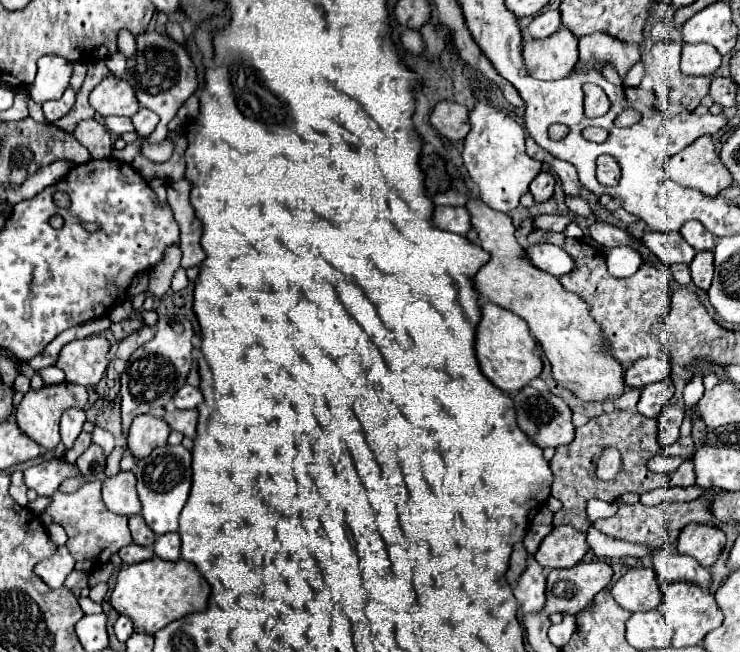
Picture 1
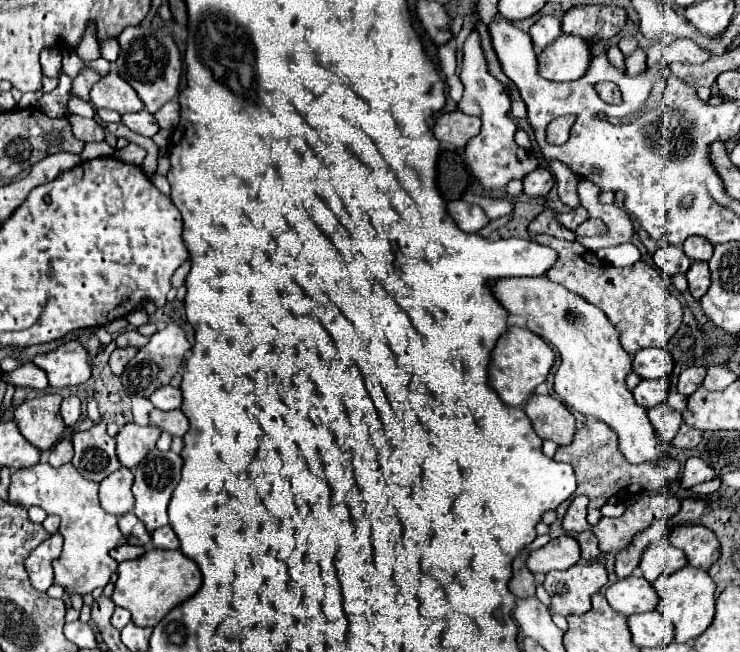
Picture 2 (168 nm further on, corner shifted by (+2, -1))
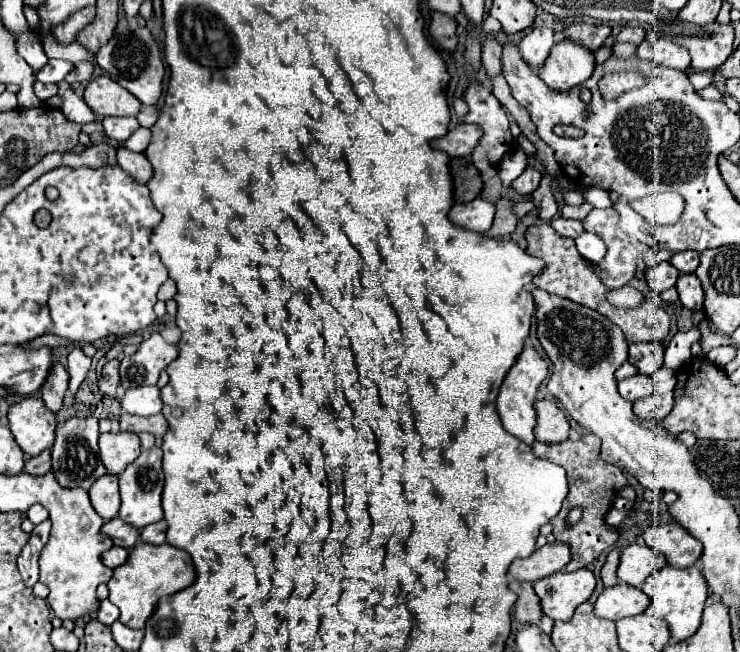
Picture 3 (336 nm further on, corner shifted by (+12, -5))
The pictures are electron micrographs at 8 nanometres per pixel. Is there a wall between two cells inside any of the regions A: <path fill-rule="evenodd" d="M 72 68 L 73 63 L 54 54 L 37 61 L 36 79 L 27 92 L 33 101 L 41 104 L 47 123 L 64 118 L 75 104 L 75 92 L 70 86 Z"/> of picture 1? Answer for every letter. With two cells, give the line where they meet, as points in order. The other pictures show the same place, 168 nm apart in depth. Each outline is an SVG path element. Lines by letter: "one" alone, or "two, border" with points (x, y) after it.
A: two, border (69, 84), (60, 97), (46, 100), (41, 104)

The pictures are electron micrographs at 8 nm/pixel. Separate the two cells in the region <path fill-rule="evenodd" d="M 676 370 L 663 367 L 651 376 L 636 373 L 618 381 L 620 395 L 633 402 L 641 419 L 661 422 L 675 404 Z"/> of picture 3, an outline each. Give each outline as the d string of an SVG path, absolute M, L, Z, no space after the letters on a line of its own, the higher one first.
M663 367L651 376L652 395L633 401L633 410L641 419L661 422L675 404L676 370Z
M636 373L632 377L618 381L617 386L620 395L631 402L650 396L653 392L653 381L651 377L642 373Z

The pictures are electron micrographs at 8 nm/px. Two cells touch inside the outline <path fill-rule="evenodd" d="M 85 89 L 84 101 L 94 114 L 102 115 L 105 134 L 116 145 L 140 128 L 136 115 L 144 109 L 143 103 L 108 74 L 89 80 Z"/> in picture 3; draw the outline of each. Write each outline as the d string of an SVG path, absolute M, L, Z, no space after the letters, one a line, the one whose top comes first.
M108 74L89 80L85 89L84 101L94 114L102 115L102 118L136 116L144 109L137 97L112 80Z
M106 116L103 117L102 125L106 136L113 140L114 143L124 143L134 131L140 128L136 116L116 117Z

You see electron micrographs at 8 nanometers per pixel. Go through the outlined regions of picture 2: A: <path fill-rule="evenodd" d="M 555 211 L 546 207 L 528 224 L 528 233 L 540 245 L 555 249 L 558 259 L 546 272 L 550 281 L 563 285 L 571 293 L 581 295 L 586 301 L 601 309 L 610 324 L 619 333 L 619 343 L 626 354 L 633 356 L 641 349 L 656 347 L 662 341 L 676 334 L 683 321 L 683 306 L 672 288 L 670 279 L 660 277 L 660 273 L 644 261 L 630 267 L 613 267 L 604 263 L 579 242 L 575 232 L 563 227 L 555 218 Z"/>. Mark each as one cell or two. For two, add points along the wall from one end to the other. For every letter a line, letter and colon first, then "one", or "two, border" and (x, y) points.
A: two, border (533, 238), (536, 234), (545, 233), (566, 240), (577, 239)

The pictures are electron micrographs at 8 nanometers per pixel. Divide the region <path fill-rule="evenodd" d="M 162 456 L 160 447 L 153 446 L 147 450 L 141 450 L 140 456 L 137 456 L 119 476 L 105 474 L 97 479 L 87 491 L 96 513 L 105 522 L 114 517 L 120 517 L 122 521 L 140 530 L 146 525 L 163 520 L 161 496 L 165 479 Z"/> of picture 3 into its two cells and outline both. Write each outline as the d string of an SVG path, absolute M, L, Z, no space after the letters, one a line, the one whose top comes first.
M153 446L147 450L141 450L140 456L137 456L133 463L130 463L125 471L117 476L122 501L117 517L140 530L146 525L163 520L161 496L165 479L162 470L162 456L163 452L160 447Z
M112 474L102 475L93 483L87 493L89 493L96 513L105 522L117 517L122 503L118 490L117 476Z

